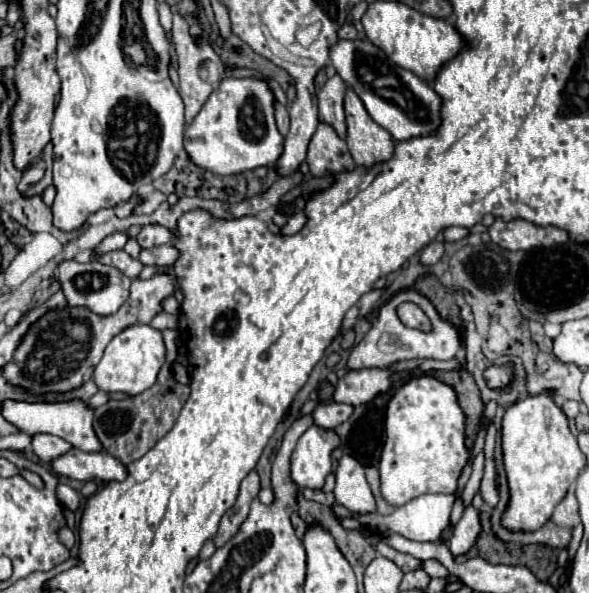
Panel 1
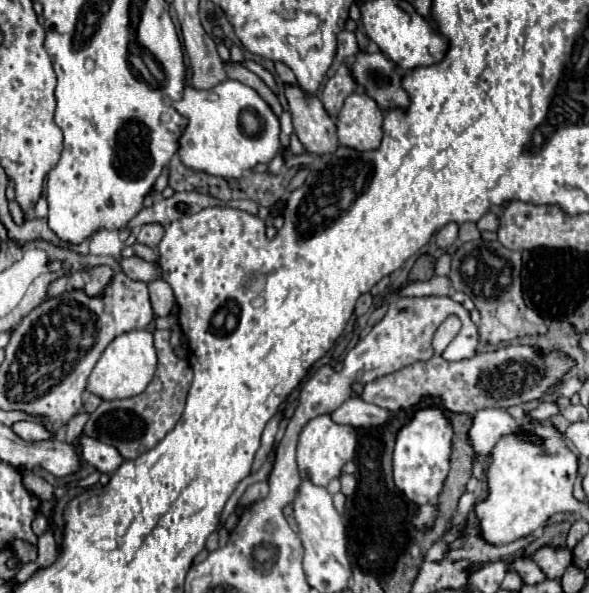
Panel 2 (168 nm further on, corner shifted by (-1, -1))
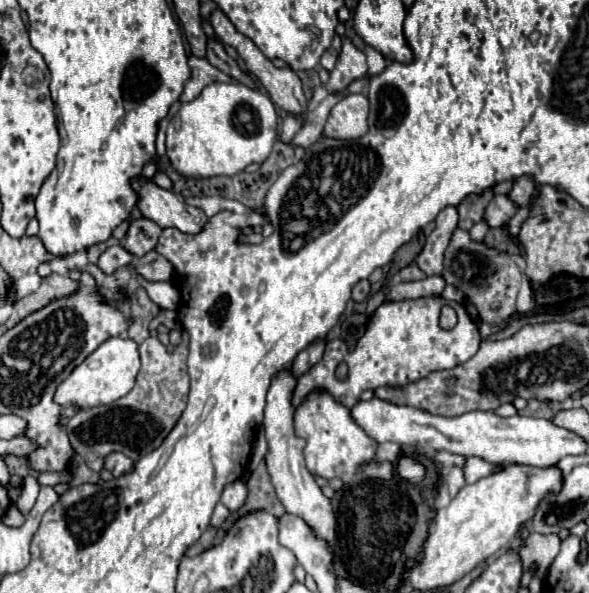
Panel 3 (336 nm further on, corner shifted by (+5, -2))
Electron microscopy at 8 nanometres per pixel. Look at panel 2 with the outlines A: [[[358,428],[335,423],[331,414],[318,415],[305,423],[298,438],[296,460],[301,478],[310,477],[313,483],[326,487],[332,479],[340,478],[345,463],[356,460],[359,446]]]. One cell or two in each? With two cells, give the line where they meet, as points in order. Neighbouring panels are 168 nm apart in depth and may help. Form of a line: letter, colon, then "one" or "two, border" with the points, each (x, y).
A: one

